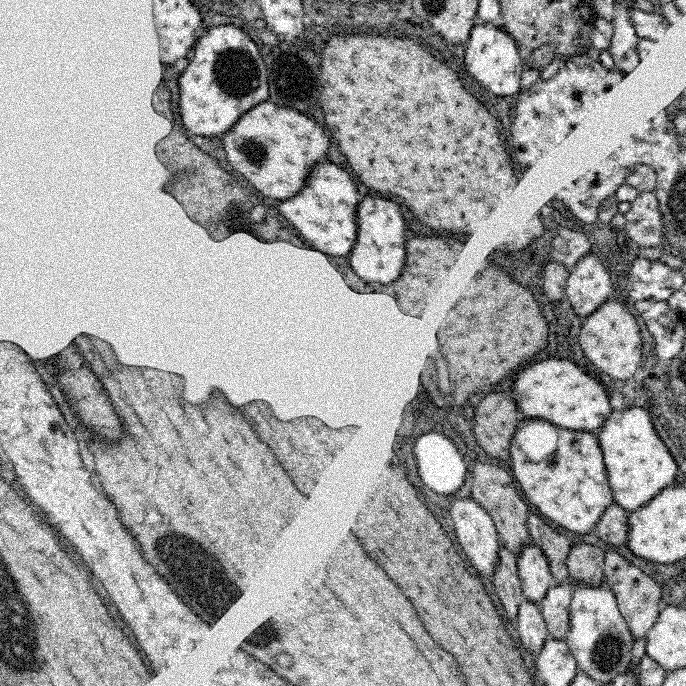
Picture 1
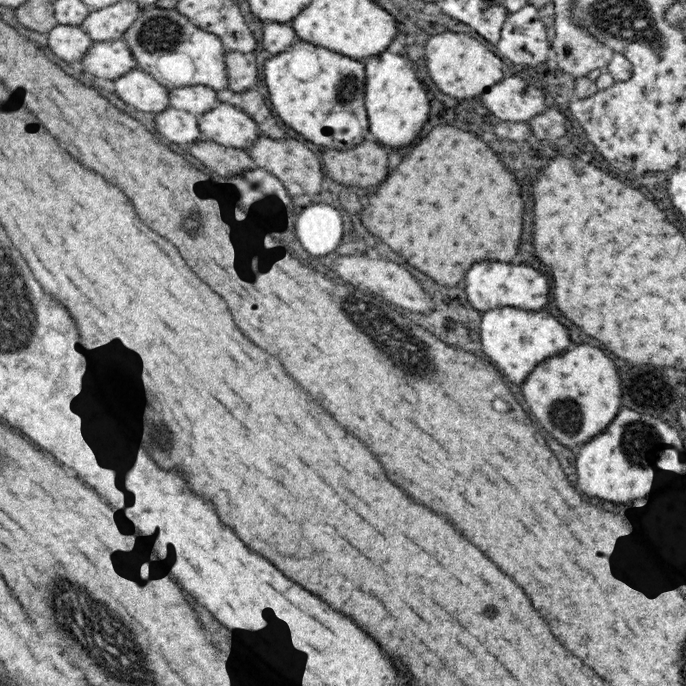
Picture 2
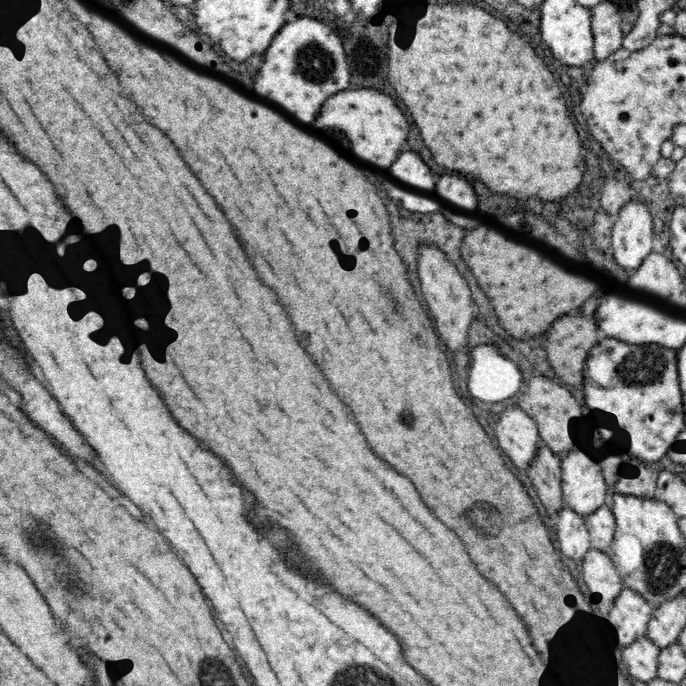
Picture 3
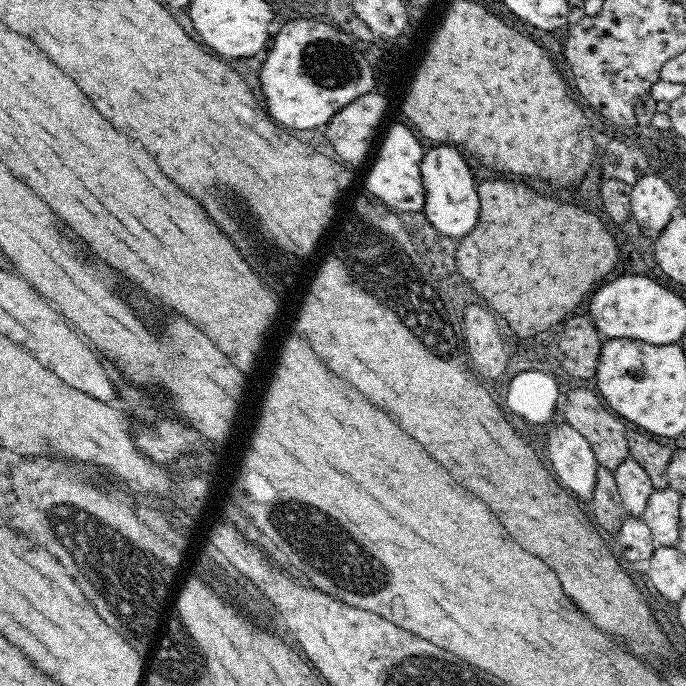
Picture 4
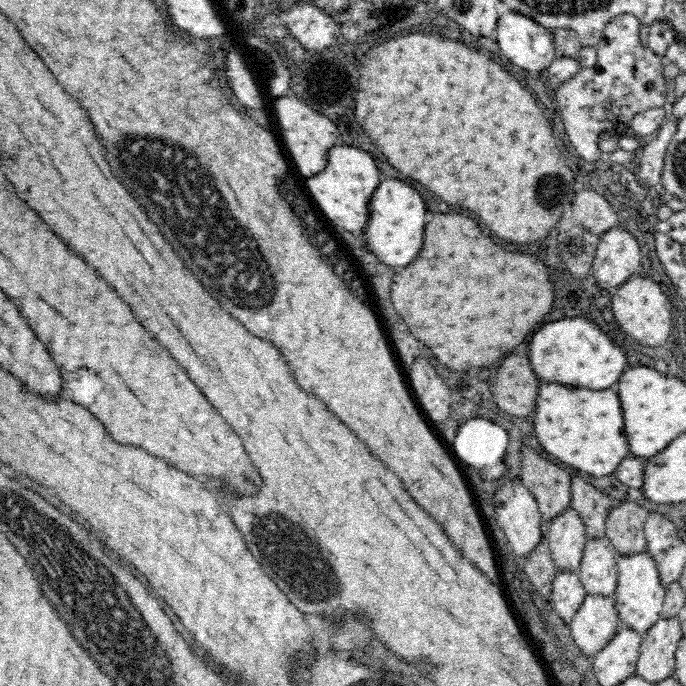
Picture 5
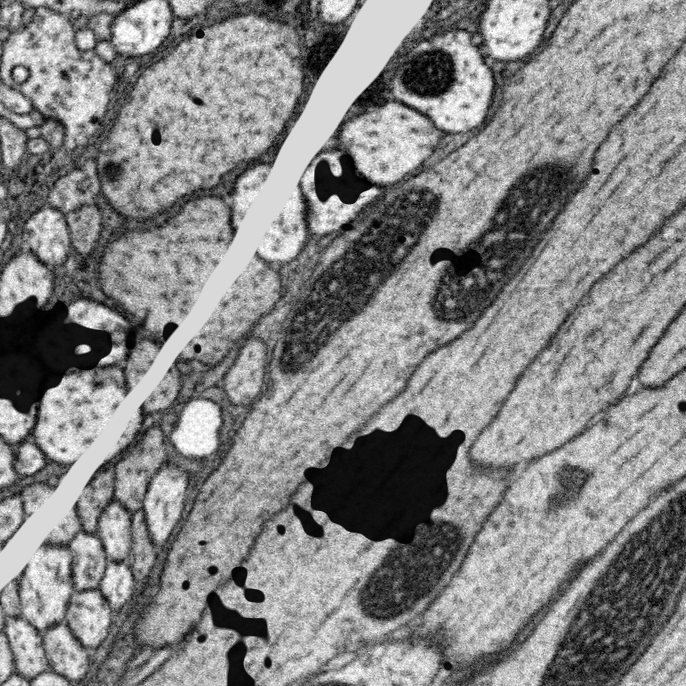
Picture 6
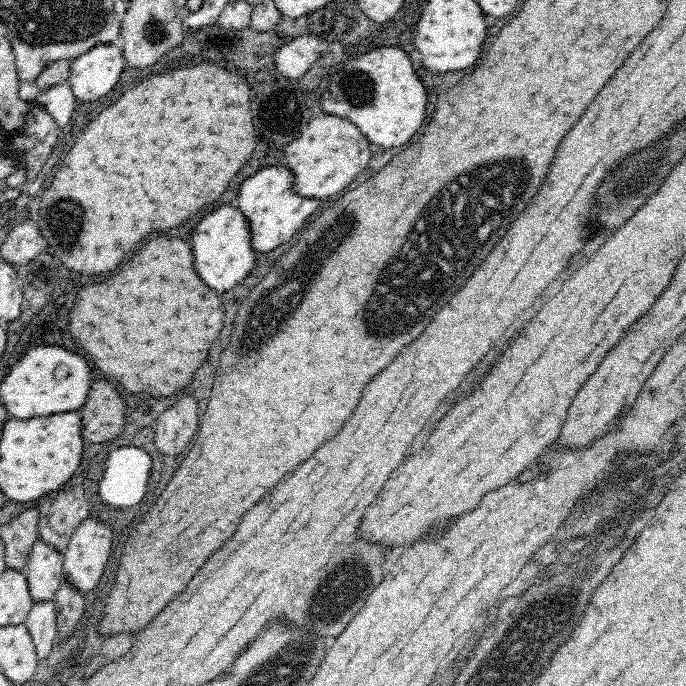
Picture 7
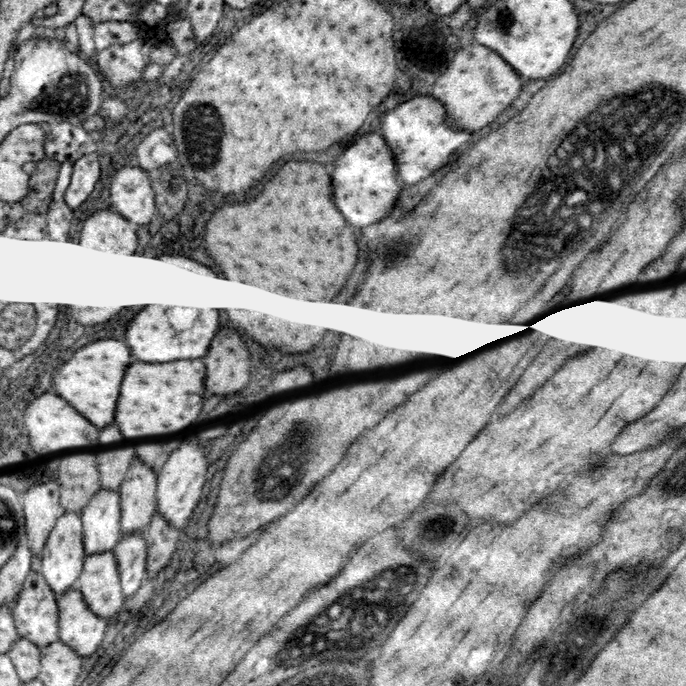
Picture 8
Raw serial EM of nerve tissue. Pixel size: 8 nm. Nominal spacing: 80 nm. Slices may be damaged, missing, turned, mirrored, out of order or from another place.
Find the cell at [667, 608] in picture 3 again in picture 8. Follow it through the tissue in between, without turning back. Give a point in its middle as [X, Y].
[34, 612]

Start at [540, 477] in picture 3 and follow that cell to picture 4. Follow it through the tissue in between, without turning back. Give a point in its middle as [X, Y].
[609, 510]

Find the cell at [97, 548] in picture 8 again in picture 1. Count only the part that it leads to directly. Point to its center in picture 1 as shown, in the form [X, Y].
[556, 607]

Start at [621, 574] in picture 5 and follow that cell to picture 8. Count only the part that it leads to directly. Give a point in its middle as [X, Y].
[61, 559]

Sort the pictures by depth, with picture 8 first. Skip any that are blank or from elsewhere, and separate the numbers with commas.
8, 7, 5, 6, 4, 1, 2, 3

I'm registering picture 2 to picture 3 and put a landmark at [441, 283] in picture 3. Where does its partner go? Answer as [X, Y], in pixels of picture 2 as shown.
[412, 296]

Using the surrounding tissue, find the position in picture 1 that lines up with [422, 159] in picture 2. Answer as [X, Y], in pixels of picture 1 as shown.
[512, 354]

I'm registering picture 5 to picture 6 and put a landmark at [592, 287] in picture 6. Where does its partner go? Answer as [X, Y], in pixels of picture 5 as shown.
[107, 278]

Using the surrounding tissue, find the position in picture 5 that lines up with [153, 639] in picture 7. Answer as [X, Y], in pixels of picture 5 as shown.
[488, 603]

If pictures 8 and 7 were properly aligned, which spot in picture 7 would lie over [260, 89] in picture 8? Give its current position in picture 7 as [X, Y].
[119, 179]

